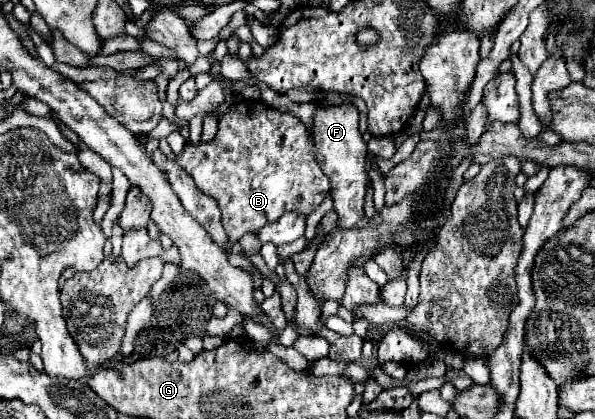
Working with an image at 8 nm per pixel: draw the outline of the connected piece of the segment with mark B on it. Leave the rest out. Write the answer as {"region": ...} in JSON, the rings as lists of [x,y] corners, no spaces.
{"region":[[[241,99],[231,105],[231,109],[219,119],[219,131],[215,139],[209,143],[185,145],[185,151],[179,155],[177,163],[193,177],[199,191],[219,203],[223,227],[229,241],[237,241],[243,233],[257,231],[259,227],[273,223],[285,211],[311,215],[331,189],[331,181],[321,171],[315,159],[315,145],[307,125],[289,111],[275,111],[263,101]]]}

